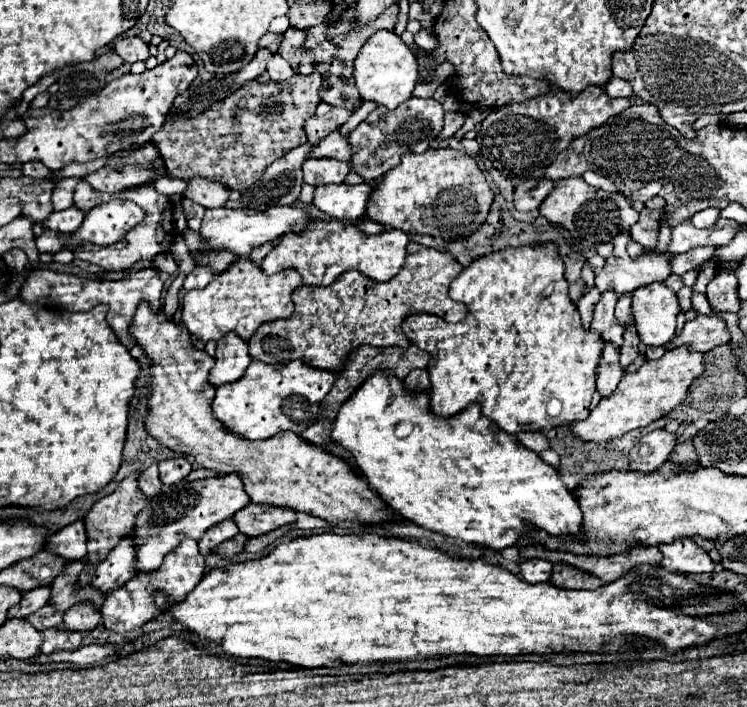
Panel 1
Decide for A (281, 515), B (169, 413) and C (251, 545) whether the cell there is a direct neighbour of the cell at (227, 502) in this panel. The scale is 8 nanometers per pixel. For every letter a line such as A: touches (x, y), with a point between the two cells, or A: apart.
A: touches (240, 509)
B: touches (241, 480)
C: apart

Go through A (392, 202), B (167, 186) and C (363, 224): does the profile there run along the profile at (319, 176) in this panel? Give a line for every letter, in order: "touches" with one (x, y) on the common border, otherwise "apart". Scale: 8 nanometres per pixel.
A: apart
B: apart
C: apart

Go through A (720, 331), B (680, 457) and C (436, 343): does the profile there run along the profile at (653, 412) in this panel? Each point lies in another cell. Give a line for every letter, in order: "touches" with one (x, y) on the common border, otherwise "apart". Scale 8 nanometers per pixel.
A: touches (687, 346)
B: apart
C: touches (581, 419)

